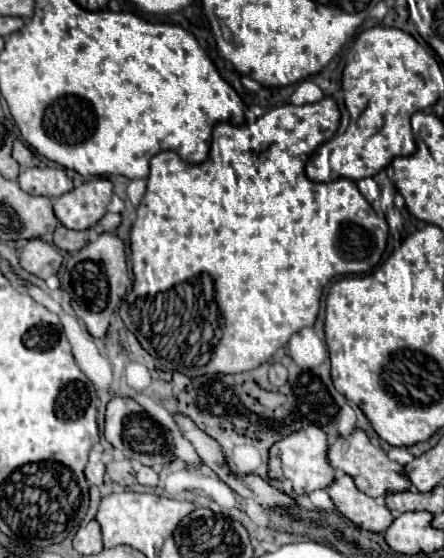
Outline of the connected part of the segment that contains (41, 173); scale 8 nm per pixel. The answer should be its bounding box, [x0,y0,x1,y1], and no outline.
[19,167,73,197]

